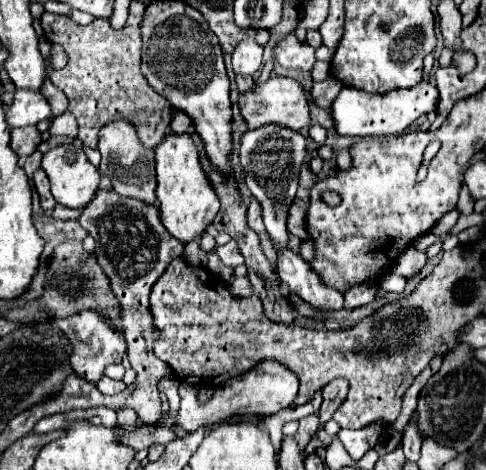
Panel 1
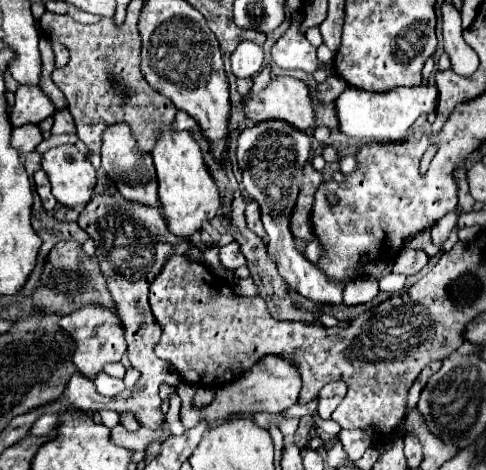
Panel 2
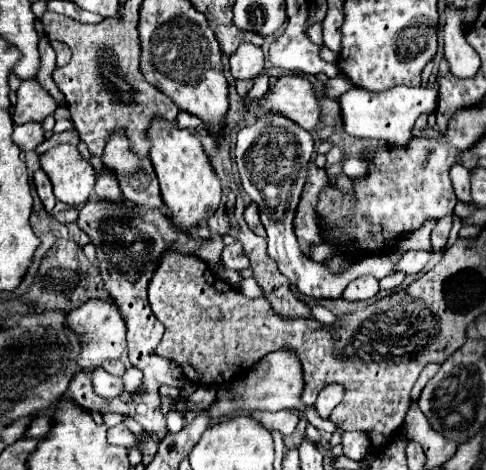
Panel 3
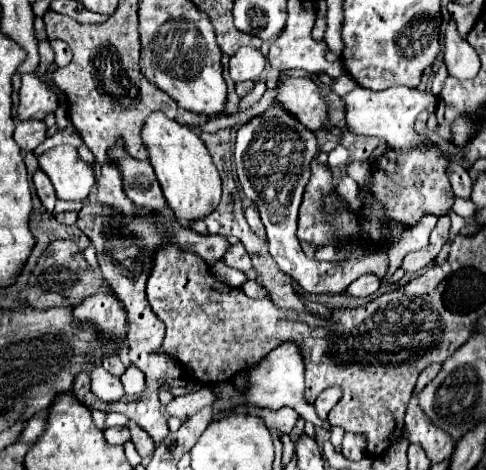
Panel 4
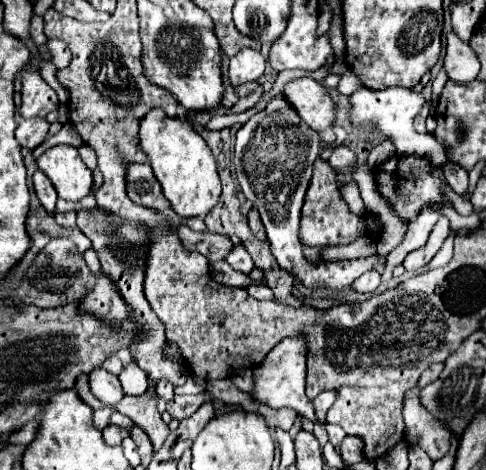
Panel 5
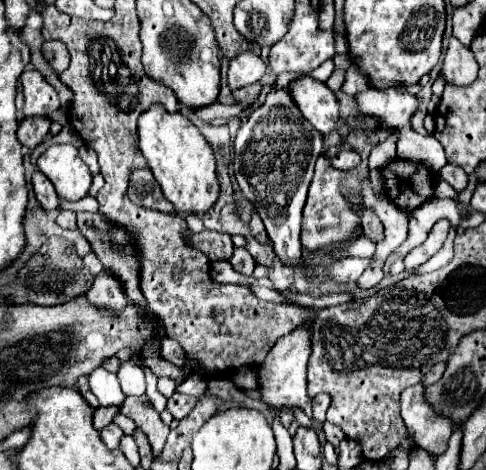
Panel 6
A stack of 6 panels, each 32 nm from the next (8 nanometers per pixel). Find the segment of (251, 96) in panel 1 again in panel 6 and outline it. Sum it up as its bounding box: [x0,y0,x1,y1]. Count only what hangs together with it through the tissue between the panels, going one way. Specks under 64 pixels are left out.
[290,76,340,134]

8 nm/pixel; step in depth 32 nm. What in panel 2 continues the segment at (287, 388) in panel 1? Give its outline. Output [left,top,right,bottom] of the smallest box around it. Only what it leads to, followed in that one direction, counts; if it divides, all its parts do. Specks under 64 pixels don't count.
[178,356,302,428]

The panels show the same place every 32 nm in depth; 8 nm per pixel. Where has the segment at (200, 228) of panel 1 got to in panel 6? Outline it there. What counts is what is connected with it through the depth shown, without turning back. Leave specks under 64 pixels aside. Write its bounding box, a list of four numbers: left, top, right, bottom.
[138,104,218,212]

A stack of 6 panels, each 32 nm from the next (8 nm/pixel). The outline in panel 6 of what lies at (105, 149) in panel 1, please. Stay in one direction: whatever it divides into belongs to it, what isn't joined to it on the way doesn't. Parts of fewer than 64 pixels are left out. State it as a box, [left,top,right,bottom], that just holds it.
[128,168,176,214]

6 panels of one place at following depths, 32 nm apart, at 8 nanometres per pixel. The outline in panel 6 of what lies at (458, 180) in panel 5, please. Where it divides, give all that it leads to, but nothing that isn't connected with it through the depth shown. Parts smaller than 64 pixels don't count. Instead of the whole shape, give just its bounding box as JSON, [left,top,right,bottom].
[440,164,468,192]

